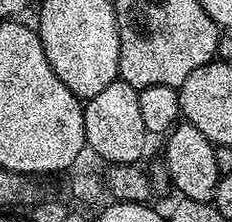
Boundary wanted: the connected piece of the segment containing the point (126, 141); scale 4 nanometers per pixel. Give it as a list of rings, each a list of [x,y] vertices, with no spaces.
[[[126,81],[107,83],[99,95],[84,102],[83,127],[88,152],[98,153],[109,165],[136,165],[145,153],[147,134],[143,127],[143,114],[139,112],[139,91]]]

